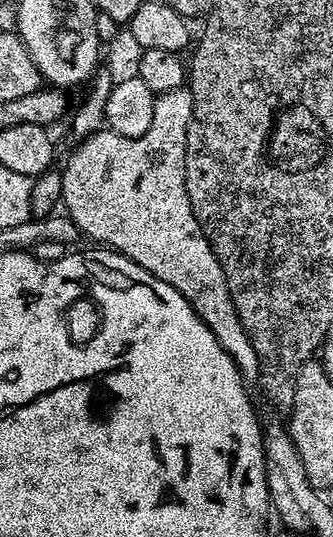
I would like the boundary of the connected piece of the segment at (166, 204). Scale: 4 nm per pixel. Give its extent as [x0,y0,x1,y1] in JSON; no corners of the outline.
[61,88,258,378]

